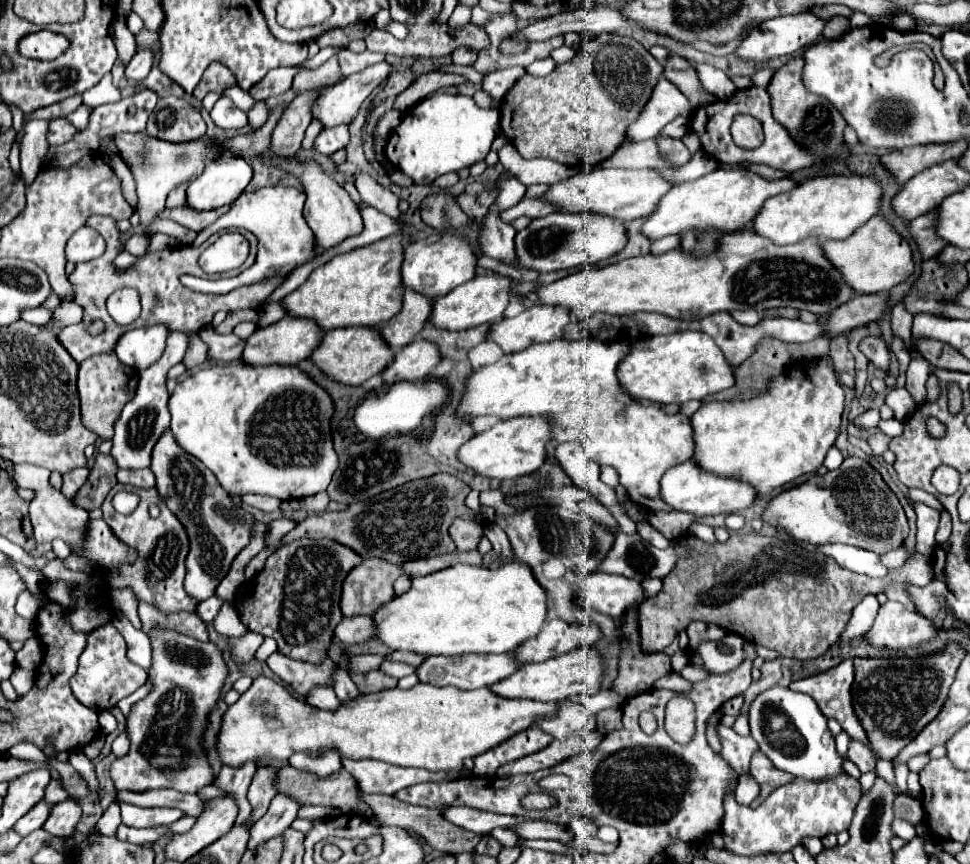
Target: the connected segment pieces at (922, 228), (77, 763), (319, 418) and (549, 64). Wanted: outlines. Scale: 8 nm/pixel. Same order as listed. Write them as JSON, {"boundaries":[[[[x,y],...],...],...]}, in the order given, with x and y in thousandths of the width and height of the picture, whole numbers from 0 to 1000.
{"boundaries":[[[[962,244],[956,247],[956,249],[949,249],[945,253],[941,253],[935,265],[939,270],[939,274],[943,277],[945,286],[947,286],[947,293],[949,293],[949,300],[960,300],[964,297],[972,286],[974,286],[974,279],[970,279],[966,272],[964,272],[964,265],[962,265]]],[[[75,869],[75,872],[71,872],[71,883],[79,890],[79,895],[84,895],[84,897],[88,899],[90,909],[92,909],[96,916],[100,916],[100,902],[98,902],[98,892],[96,892],[94,881],[92,881],[84,869]]],[[[234,422],[207,427],[180,448],[172,471],[182,515],[209,534],[236,573],[251,575],[255,571],[267,571],[290,580],[310,578],[335,568],[341,559],[343,545],[347,543],[347,527],[343,522],[339,497],[343,480],[341,459],[304,425]]],[[[568,66],[556,68],[556,71],[552,71],[552,73],[547,73],[547,75],[543,78],[543,82],[545,82],[547,87],[564,87],[564,84],[568,84],[570,80],[572,80],[572,71],[570,71]]]]}

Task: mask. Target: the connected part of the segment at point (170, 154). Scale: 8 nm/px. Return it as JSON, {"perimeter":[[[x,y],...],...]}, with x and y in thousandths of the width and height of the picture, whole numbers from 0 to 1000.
{"perimeter":[[[129,154],[129,156],[121,156],[119,166],[123,170],[125,182],[131,186],[131,191],[139,205],[141,226],[143,226],[143,251],[145,251],[147,263],[154,263],[156,258],[160,258],[164,253],[166,244],[170,242],[170,230],[176,219],[207,203],[211,191],[215,186],[224,184],[224,170],[222,170],[220,161],[180,168],[180,166],[152,159],[149,154]]]}

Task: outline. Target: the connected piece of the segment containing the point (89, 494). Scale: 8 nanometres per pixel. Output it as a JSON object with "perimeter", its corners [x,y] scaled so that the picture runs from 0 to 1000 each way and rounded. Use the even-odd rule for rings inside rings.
{"perimeter":[[[100,524],[98,538],[94,541],[94,547],[92,547],[92,554],[81,566],[77,582],[90,591],[104,587],[106,578],[110,575],[114,564],[121,559],[119,547],[121,547],[121,541],[119,541],[114,527]]]}

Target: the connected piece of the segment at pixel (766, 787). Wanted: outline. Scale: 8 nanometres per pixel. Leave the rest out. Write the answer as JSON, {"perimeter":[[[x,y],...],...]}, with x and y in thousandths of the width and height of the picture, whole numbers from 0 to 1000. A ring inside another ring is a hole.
{"perimeter":[[[778,869],[776,872],[776,878],[774,878],[774,899],[782,906],[782,911],[785,911],[785,918],[782,918],[782,922],[774,929],[774,934],[778,936],[778,934],[782,934],[789,925],[791,925],[791,920],[797,916],[797,913],[801,913],[801,911],[805,911],[805,909],[809,909],[809,906],[813,906],[818,899],[813,897],[813,895],[809,895],[809,892],[805,892],[805,890],[801,890],[801,888],[797,888],[797,883],[785,872],[785,869]]]}

